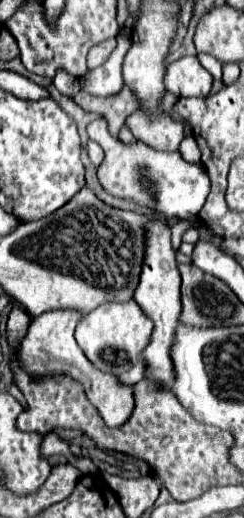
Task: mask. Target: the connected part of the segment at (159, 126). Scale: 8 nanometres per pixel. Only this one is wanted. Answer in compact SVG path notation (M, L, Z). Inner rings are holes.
M133 112L125 118L125 126L153 150L177 150L183 140L183 126L173 122L169 114L163 114L163 118L147 118L147 114Z

